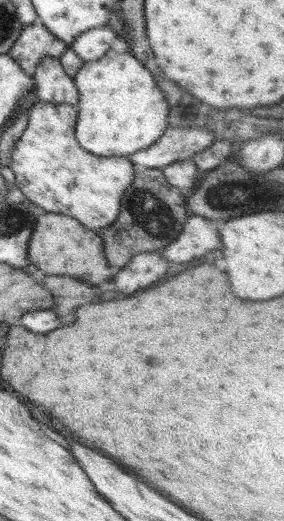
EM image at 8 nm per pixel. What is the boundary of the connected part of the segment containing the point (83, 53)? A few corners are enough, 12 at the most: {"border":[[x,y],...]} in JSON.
{"border":[[106,26],[91,28],[70,45],[85,62],[96,62],[118,46]]}

